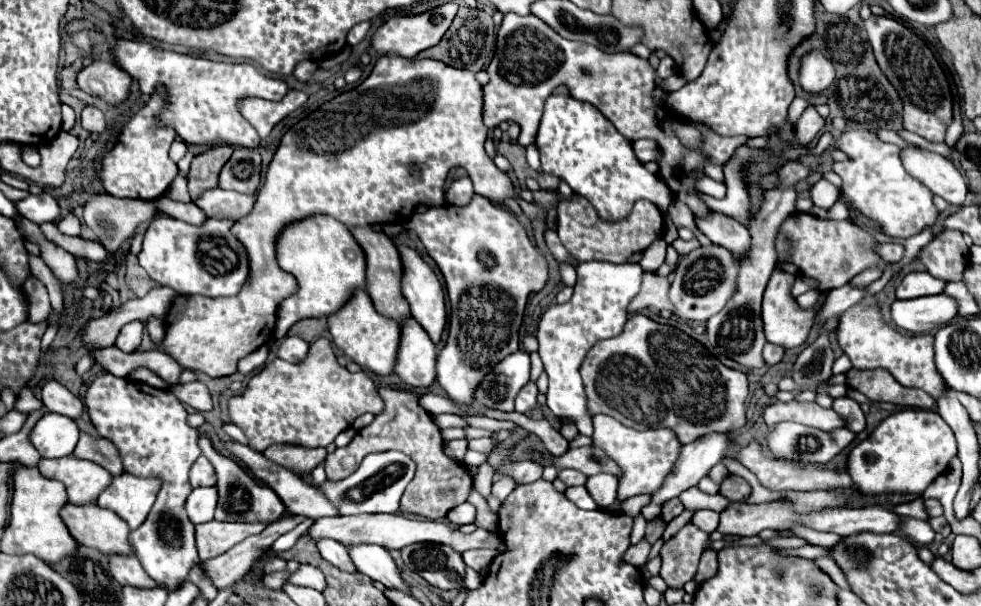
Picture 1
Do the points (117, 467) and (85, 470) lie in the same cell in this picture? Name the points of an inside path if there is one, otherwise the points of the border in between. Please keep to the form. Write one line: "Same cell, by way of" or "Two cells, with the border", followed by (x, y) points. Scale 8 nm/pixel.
Two cells, with the border (73, 454), (77, 459), (84, 459), (101, 465), (103, 469), (109, 471), (113, 476)

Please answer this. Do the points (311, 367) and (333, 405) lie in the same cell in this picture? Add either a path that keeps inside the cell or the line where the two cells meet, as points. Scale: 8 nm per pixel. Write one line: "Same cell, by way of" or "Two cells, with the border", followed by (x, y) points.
Same cell, by way of (329, 386)

